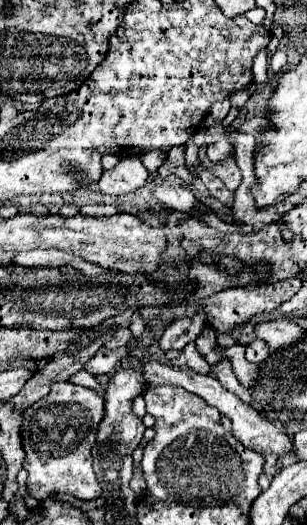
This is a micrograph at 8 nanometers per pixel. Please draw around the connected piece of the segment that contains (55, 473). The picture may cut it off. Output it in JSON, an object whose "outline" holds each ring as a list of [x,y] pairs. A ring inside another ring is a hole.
{"outline":[[[70,381],[56,383],[52,391],[24,411],[22,441],[24,441],[24,469],[28,475],[28,495],[36,499],[52,493],[70,493],[76,499],[98,499],[102,489],[92,471],[92,447],[96,445],[98,425],[104,417],[104,399],[98,391],[78,387]]]}

